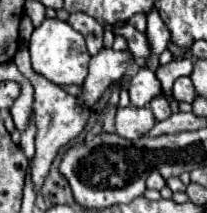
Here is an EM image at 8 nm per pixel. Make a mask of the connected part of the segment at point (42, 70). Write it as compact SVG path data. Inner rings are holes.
M44 19L44 23L34 29L28 49L30 49L34 71L44 75L48 81L56 85L82 85L84 83L88 75L88 61L90 61L90 55L86 51L86 41L66 21Z

